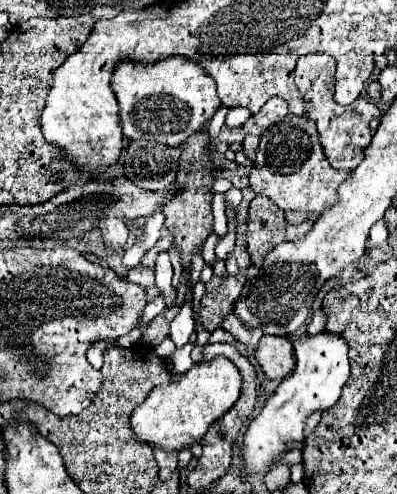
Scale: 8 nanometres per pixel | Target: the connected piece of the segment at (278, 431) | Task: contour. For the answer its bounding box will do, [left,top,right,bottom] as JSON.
[240,332,350,474]

